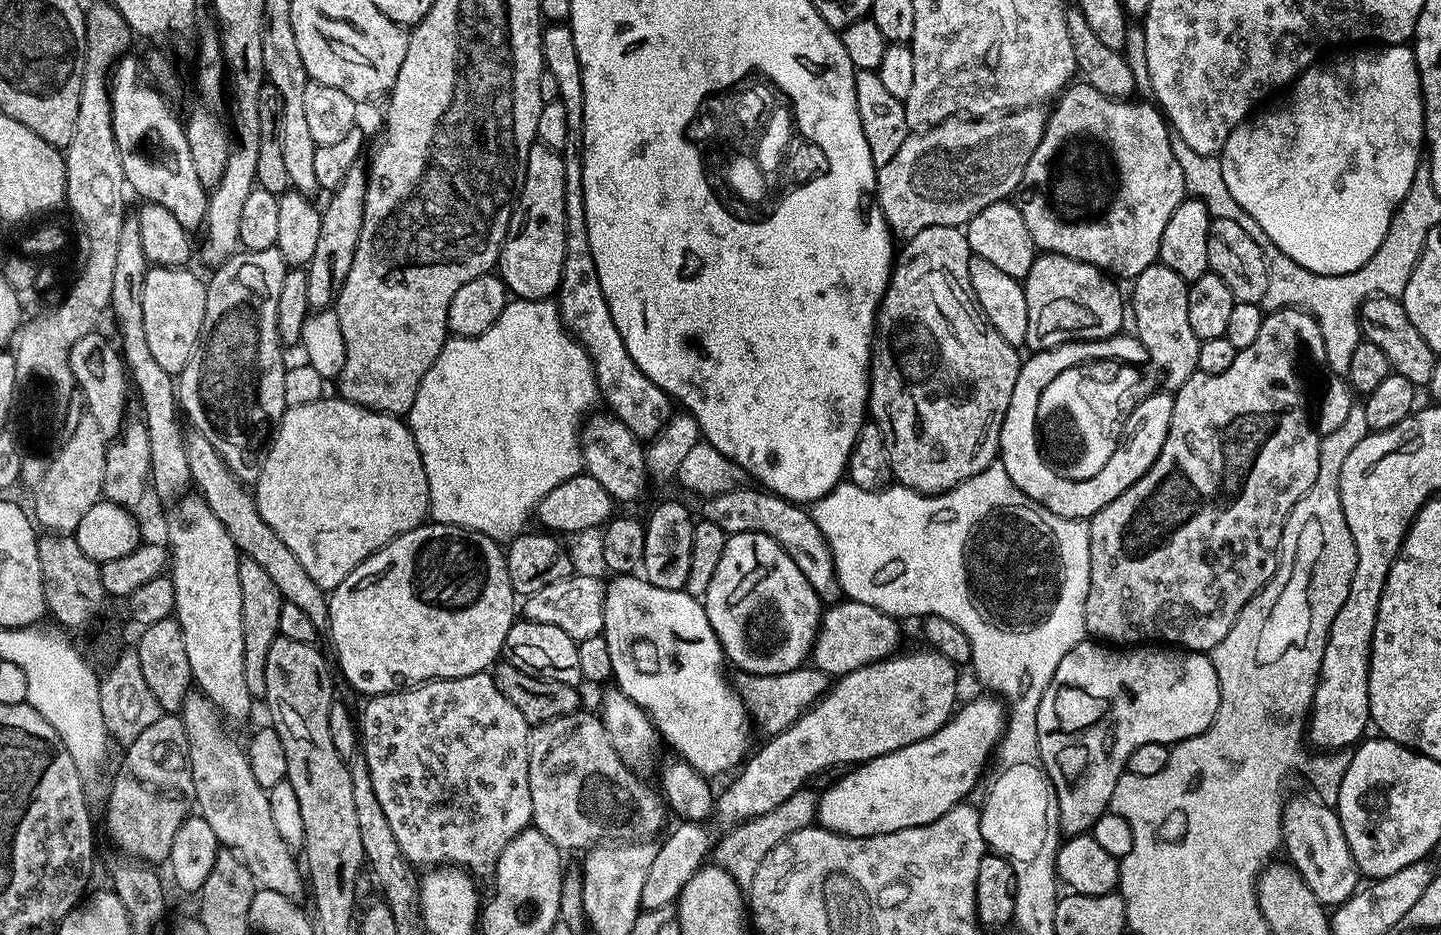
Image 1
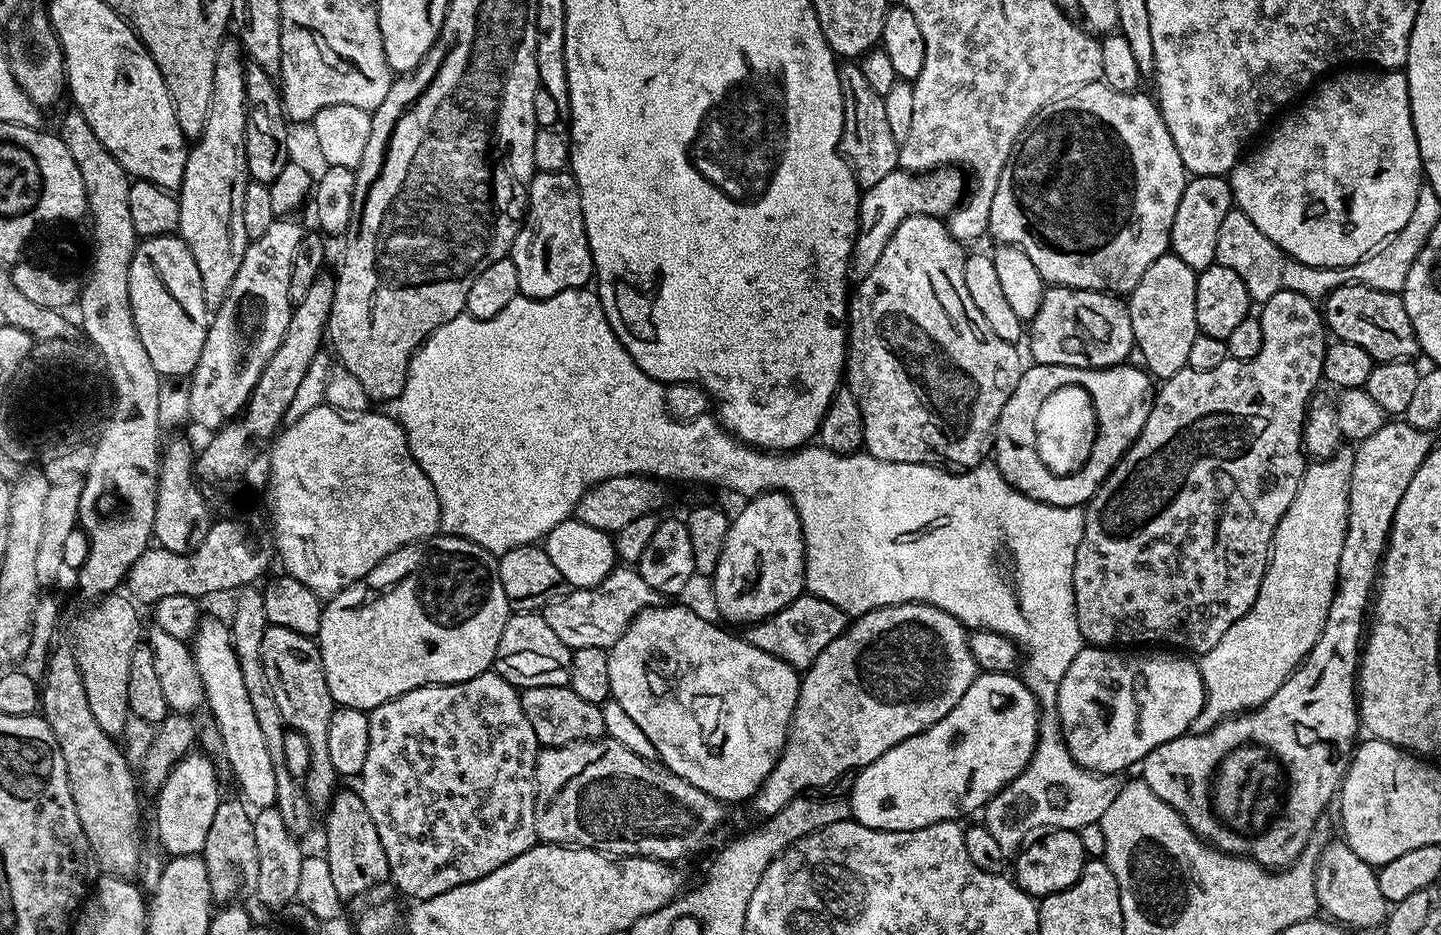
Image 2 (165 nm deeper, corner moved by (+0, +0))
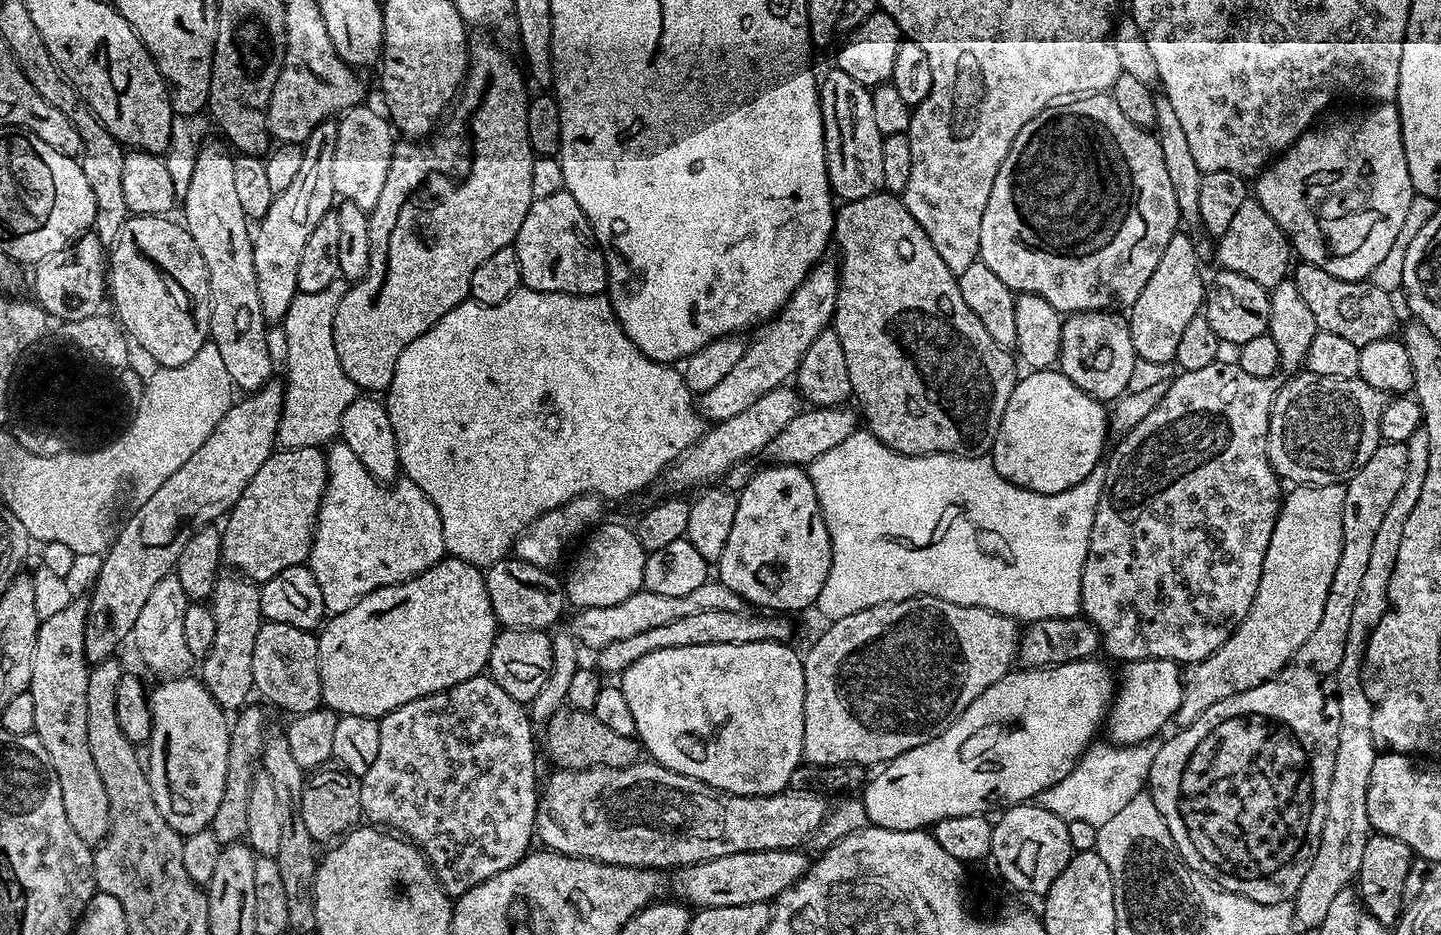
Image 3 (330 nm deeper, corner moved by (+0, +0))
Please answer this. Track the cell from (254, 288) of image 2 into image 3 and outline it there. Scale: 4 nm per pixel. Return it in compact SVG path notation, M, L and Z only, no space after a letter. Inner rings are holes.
M335 119L324 120L304 141L302 170L286 190L275 193L270 210L255 225L252 237L254 274L258 278L258 294L262 298L265 321L283 321L290 302L295 298L298 286L298 261L302 250L318 226L318 218L333 211L337 199L334 190L334 146L338 146L338 123Z

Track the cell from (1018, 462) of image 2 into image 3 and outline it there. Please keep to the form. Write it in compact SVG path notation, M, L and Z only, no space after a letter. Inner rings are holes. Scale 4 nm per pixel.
M1055 367L1027 374L1017 379L1010 402L1006 402L1006 414L1002 414L990 459L1006 482L1038 494L1058 494L1078 486L1101 467L1106 456L1104 443L1110 433L1110 416L1101 401L1074 386Z

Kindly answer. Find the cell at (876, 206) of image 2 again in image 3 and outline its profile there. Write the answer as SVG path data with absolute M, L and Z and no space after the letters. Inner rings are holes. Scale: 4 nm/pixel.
M831 258L819 260L793 290L784 307L755 333L756 341L745 347L742 358L735 363L730 374L698 396L698 411L705 421L734 418L734 414L742 414L746 406L758 402L762 394L781 387L795 377L796 368L802 362L802 354L806 354L814 338L818 338L818 334L822 334L822 330L833 323L839 285L839 263Z

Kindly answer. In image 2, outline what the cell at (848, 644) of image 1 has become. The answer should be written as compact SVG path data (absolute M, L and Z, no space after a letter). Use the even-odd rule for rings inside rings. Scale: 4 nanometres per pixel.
M801 594L798 599L791 600L787 608L745 627L742 635L745 640L758 646L758 650L774 654L774 658L786 662L794 669L807 670L818 658L818 654L822 654L822 650L826 650L830 642L834 642L848 629L849 623L848 613L838 606L811 594Z

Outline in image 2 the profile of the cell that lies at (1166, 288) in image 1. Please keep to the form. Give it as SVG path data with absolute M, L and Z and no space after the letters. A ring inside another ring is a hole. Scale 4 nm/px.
M1171 254L1159 256L1150 262L1150 270L1138 278L1138 286L1127 297L1126 307L1130 314L1132 342L1135 351L1140 352L1143 367L1157 381L1169 380L1183 368L1188 367L1190 346L1198 334L1196 326L1196 277L1198 273L1182 258Z

